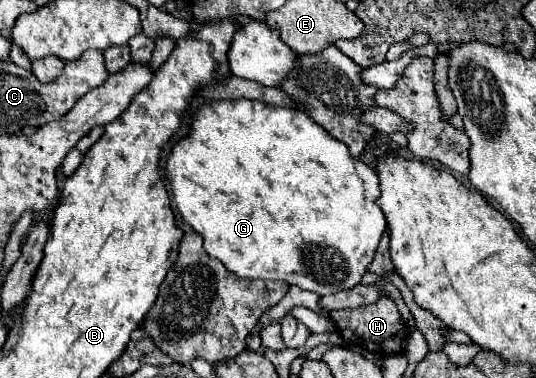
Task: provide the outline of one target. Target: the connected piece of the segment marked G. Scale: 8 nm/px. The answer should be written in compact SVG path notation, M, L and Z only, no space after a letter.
M247 99L237 101L207 101L203 103L191 117L191 129L187 137L179 139L167 161L165 161L165 177L173 189L173 201L177 211L183 215L185 223L189 223L205 241L205 251L209 257L219 259L227 271L237 277L249 279L279 279L289 285L297 285L301 289L313 291L317 295L337 293L341 289L355 287L367 271L367 265L373 261L379 239L387 227L381 207L377 205L379 197L379 177L373 169L369 169L363 161L355 161L349 153L349 147L337 139L333 139L319 123L309 119L305 113L291 107L267 107L267 103L255 103Z

